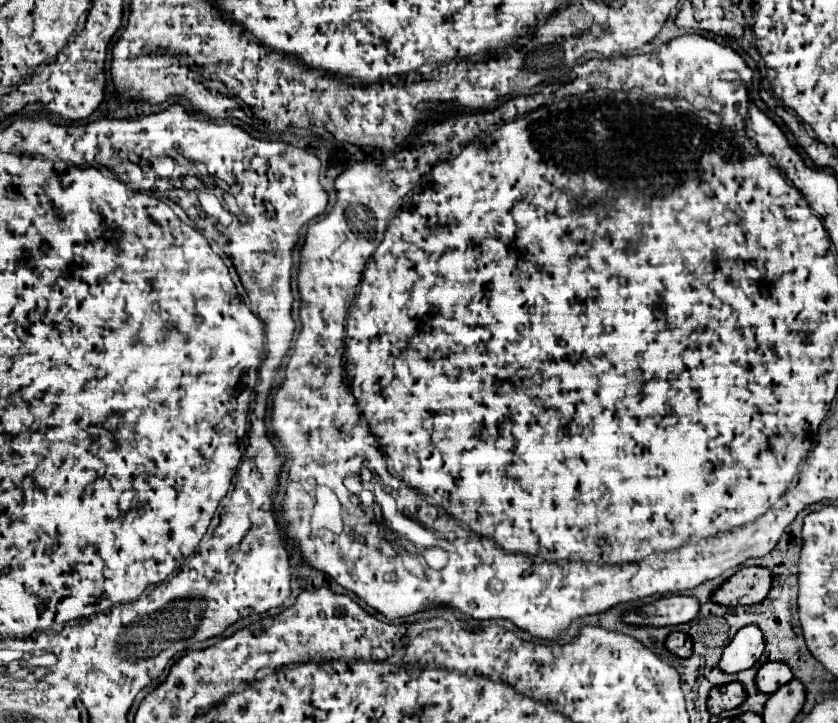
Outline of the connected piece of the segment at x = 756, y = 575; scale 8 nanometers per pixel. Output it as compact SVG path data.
M742 568L734 576L730 576L720 588L712 592L712 602L720 606L736 606L736 604L756 604L766 598L772 586L770 572L766 568Z

